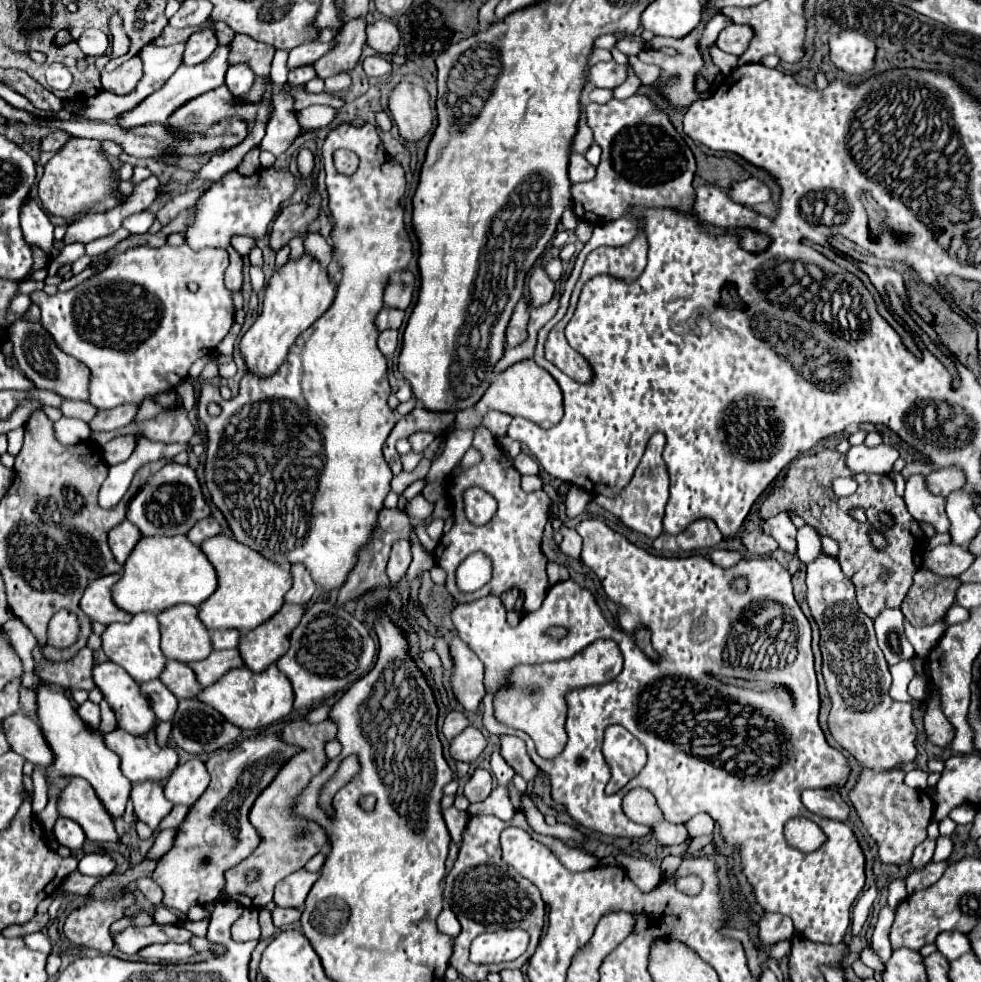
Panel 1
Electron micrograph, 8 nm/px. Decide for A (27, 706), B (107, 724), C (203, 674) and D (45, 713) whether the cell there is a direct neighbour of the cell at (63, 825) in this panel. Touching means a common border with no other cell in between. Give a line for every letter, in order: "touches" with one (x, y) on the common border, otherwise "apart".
A: apart
B: apart
C: apart
D: touches (53, 824)

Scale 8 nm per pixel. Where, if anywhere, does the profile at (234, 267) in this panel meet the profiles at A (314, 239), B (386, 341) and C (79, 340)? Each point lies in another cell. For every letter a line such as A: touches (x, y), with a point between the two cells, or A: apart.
A: apart
B: apart
C: touches (225, 270)

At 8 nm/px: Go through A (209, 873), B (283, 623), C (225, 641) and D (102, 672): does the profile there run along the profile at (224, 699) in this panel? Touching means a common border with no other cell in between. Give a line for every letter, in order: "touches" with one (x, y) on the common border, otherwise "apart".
A: touches (258, 730)
B: touches (260, 671)
C: apart
D: apart

